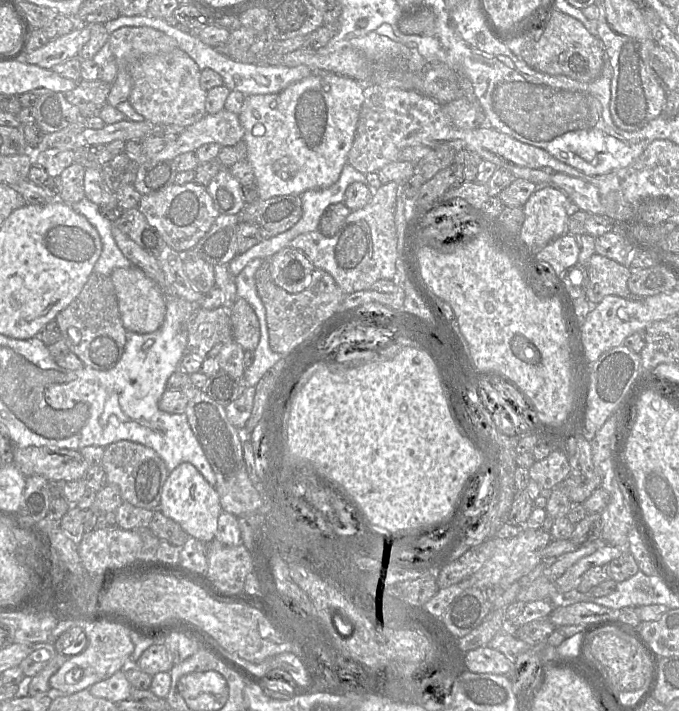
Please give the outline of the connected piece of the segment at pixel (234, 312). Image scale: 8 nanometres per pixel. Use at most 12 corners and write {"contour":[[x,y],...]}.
{"contour":[[243,298],[230,311],[233,339],[245,351],[260,340],[255,311]]}

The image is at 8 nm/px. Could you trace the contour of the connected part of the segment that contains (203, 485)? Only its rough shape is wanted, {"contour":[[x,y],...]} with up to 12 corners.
{"contour":[[192,464],[169,472],[158,509],[190,537],[215,539],[219,495]]}

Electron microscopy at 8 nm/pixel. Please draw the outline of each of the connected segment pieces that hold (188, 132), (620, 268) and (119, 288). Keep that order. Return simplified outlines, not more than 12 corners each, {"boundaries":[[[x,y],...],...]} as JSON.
{"boundaries":[[[224,108],[187,127],[175,142],[146,157],[173,161],[205,144],[233,146],[239,115]],[[594,253],[587,262],[590,311],[607,295],[633,297],[630,267]],[[139,268],[111,273],[124,328],[162,325],[165,295]]]}

